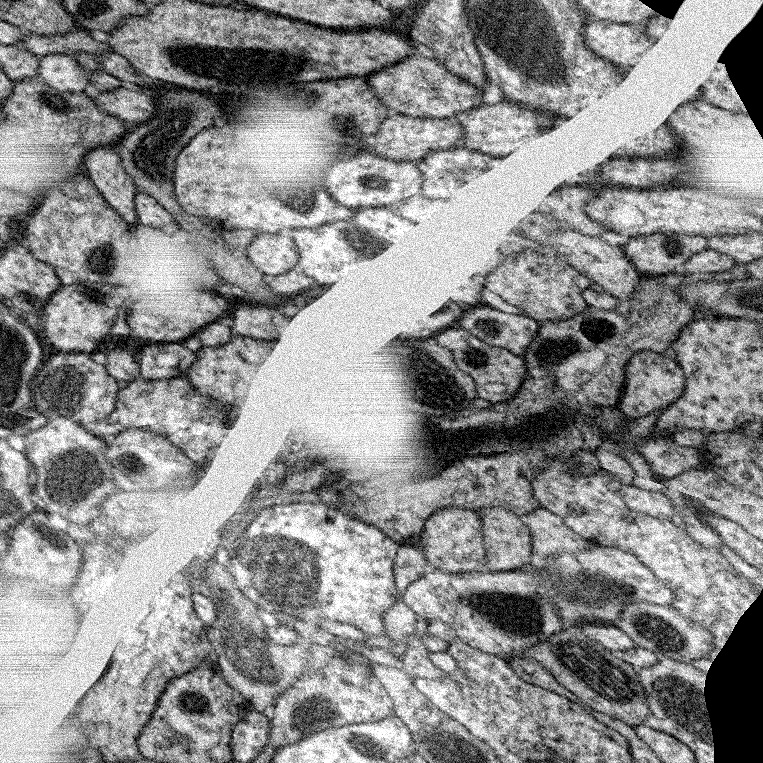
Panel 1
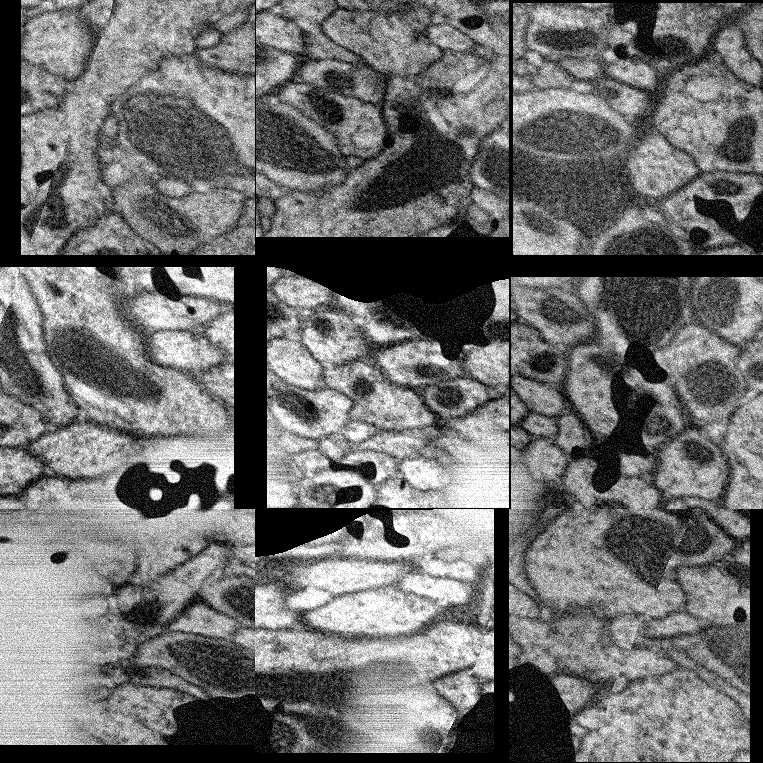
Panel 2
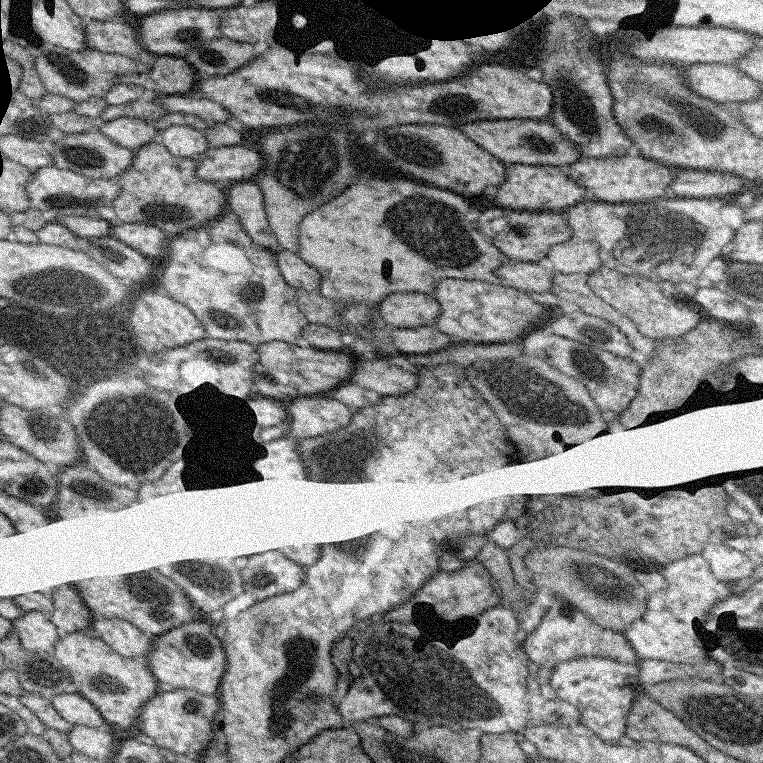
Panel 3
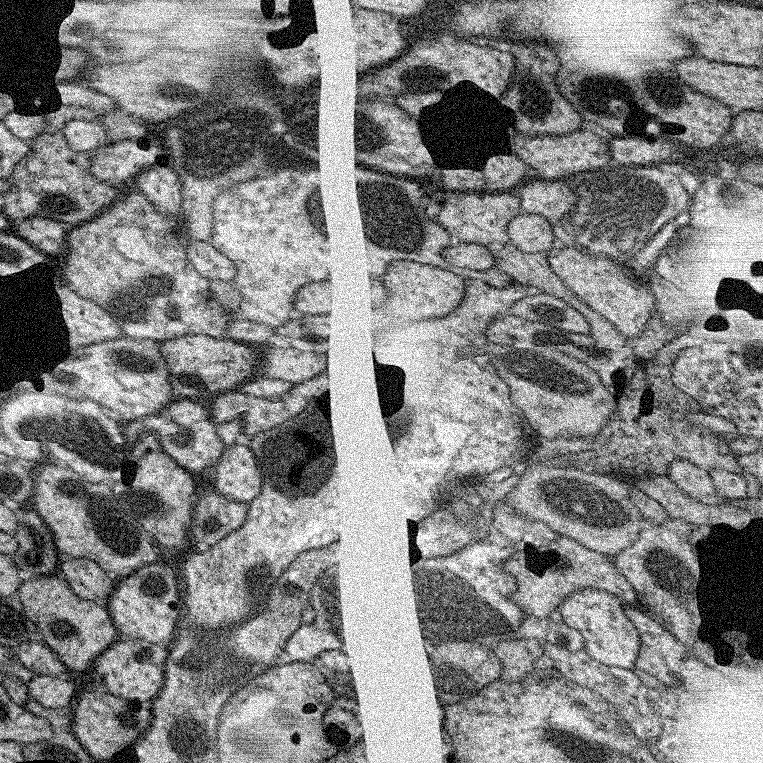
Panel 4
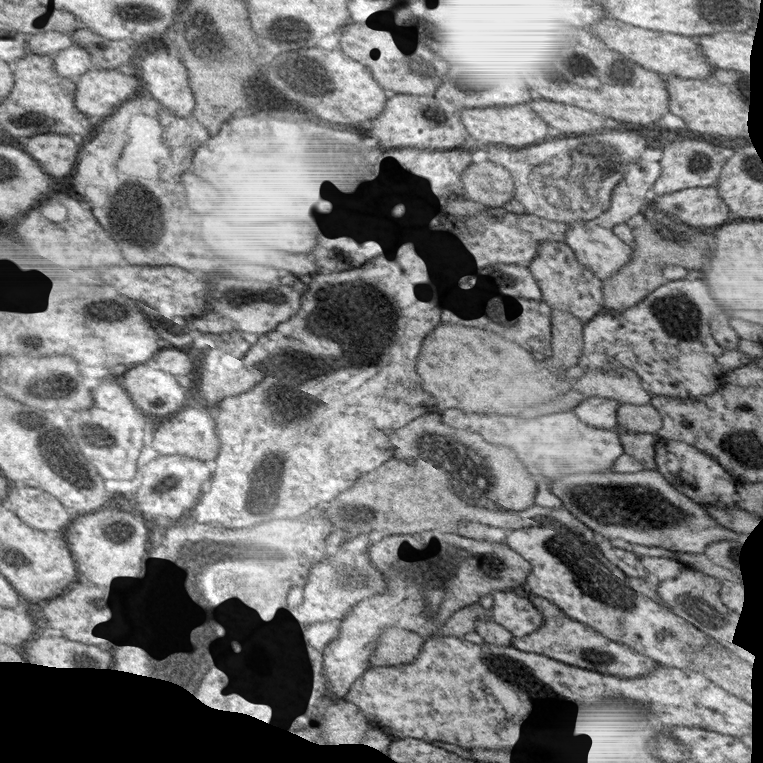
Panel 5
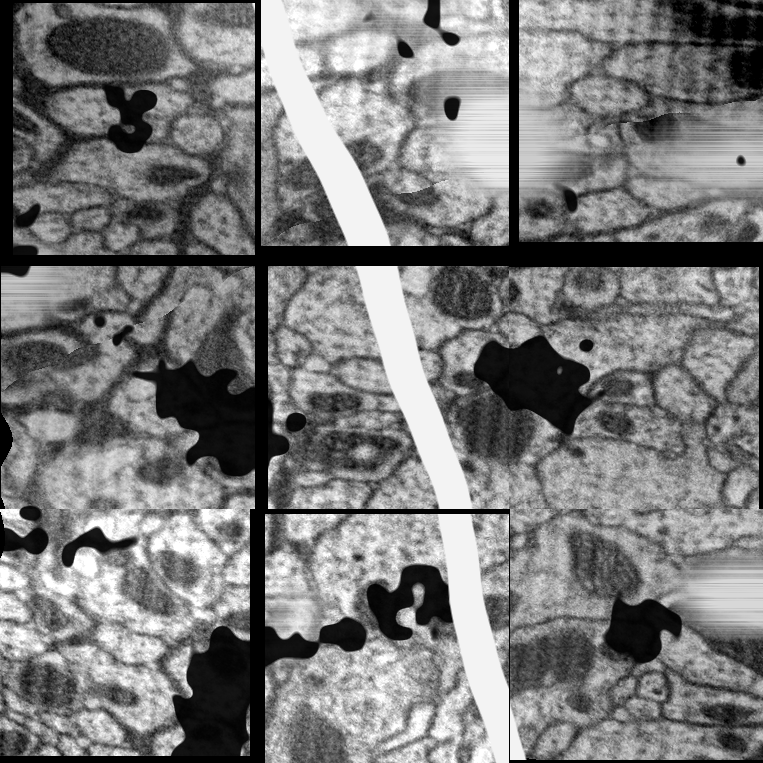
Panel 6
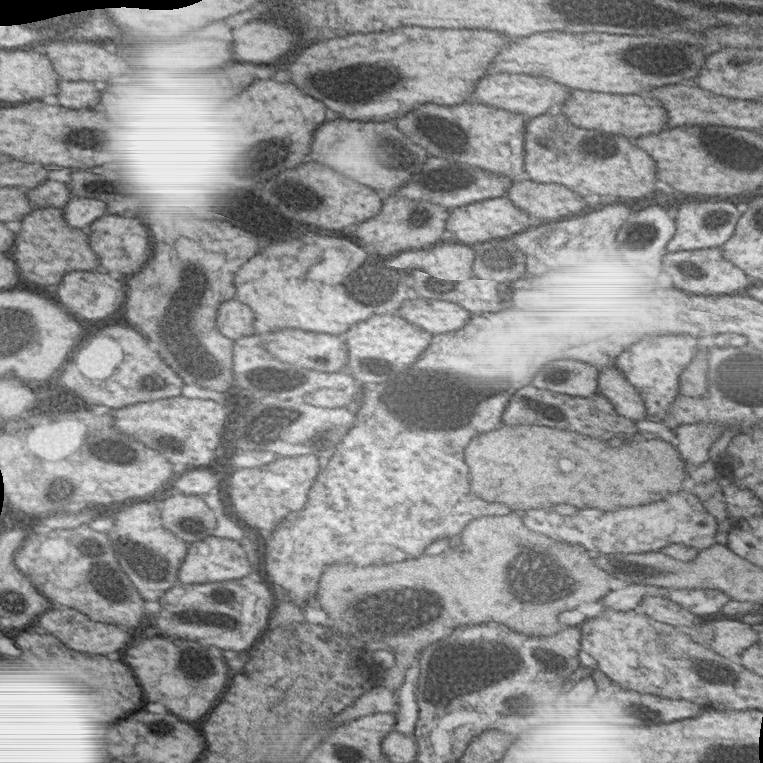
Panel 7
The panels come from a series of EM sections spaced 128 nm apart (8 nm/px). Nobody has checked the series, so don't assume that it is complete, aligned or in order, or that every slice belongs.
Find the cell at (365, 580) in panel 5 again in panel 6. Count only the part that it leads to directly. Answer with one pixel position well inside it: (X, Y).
(447, 725)

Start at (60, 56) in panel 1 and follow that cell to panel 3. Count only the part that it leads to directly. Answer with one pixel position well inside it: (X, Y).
(184, 142)

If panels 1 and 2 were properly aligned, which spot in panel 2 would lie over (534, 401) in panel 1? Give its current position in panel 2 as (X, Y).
(399, 148)

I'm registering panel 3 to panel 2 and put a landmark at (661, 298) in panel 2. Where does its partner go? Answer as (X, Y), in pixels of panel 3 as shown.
(155, 431)

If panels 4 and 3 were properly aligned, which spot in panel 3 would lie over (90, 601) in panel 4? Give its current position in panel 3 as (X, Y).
(130, 655)

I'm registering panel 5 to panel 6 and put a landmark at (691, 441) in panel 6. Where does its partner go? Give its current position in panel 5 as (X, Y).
(574, 351)

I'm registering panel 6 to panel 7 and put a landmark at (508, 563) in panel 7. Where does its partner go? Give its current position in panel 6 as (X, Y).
(583, 566)

